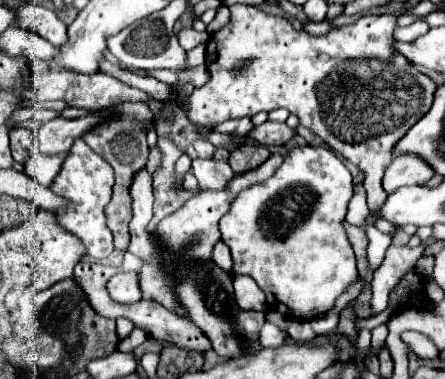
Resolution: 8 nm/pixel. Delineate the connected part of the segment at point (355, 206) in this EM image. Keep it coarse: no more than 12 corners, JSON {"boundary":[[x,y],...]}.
{"boundary":[[355,183],[349,201],[347,221],[363,225],[367,215],[367,193],[363,183]]}

